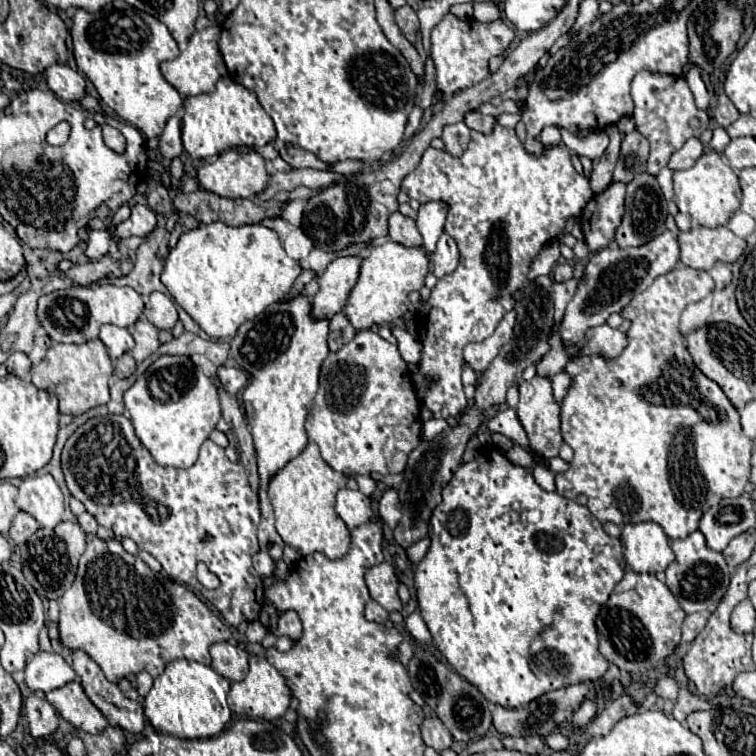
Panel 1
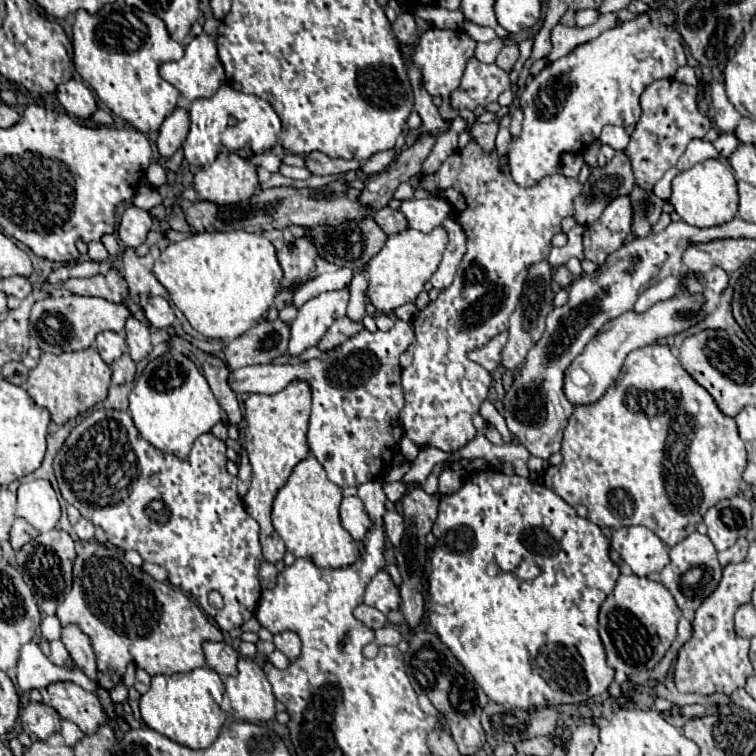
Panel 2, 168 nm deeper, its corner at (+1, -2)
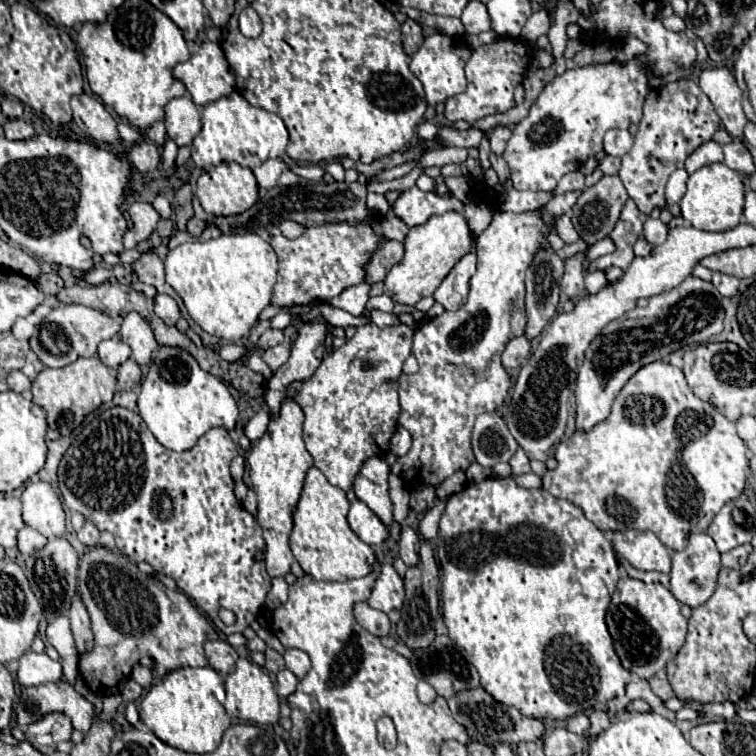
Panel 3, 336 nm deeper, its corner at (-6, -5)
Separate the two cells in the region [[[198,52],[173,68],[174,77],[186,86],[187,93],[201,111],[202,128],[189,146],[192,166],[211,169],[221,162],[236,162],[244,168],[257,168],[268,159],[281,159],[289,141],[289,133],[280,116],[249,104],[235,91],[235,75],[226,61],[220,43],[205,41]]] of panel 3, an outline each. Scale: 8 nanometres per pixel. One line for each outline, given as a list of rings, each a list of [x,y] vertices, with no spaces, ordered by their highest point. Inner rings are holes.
[[[205,41],[198,52],[173,68],[174,77],[186,86],[194,104],[203,107],[235,91],[235,75],[220,43]]]
[[[238,91],[200,108],[202,128],[189,146],[192,166],[211,169],[221,162],[236,162],[244,168],[257,168],[268,159],[281,159],[289,133],[280,116],[249,104]]]

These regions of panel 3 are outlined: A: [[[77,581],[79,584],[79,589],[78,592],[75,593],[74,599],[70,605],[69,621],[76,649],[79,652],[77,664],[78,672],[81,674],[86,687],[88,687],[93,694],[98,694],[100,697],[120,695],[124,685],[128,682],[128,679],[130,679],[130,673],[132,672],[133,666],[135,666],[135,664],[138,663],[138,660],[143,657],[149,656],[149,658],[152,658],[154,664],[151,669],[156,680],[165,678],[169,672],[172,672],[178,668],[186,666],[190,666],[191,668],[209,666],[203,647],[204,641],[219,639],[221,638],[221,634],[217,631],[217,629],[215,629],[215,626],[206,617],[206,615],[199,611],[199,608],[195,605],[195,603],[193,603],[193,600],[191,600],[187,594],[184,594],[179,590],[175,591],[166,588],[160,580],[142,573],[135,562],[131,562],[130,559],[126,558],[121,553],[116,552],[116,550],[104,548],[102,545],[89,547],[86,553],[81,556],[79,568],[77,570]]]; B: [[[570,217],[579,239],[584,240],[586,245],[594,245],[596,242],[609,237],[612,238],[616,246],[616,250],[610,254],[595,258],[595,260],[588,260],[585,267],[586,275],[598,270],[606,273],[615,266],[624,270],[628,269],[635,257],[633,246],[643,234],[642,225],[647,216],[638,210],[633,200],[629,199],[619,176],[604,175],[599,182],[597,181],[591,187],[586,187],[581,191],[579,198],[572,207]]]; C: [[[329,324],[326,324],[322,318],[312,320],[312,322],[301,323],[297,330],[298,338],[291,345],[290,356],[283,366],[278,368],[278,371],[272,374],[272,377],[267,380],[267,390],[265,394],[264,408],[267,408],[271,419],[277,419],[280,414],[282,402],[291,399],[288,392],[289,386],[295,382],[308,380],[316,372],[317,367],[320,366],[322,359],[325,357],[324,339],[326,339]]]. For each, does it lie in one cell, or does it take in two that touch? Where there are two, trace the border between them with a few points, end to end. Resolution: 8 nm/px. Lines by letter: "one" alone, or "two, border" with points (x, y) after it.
A: two, border (78, 591), (85, 605), (93, 635), (93, 645), (91, 648), (79, 653)
B: two, border (629, 199), (621, 207), (618, 219), (608, 234), (609, 236)
C: one

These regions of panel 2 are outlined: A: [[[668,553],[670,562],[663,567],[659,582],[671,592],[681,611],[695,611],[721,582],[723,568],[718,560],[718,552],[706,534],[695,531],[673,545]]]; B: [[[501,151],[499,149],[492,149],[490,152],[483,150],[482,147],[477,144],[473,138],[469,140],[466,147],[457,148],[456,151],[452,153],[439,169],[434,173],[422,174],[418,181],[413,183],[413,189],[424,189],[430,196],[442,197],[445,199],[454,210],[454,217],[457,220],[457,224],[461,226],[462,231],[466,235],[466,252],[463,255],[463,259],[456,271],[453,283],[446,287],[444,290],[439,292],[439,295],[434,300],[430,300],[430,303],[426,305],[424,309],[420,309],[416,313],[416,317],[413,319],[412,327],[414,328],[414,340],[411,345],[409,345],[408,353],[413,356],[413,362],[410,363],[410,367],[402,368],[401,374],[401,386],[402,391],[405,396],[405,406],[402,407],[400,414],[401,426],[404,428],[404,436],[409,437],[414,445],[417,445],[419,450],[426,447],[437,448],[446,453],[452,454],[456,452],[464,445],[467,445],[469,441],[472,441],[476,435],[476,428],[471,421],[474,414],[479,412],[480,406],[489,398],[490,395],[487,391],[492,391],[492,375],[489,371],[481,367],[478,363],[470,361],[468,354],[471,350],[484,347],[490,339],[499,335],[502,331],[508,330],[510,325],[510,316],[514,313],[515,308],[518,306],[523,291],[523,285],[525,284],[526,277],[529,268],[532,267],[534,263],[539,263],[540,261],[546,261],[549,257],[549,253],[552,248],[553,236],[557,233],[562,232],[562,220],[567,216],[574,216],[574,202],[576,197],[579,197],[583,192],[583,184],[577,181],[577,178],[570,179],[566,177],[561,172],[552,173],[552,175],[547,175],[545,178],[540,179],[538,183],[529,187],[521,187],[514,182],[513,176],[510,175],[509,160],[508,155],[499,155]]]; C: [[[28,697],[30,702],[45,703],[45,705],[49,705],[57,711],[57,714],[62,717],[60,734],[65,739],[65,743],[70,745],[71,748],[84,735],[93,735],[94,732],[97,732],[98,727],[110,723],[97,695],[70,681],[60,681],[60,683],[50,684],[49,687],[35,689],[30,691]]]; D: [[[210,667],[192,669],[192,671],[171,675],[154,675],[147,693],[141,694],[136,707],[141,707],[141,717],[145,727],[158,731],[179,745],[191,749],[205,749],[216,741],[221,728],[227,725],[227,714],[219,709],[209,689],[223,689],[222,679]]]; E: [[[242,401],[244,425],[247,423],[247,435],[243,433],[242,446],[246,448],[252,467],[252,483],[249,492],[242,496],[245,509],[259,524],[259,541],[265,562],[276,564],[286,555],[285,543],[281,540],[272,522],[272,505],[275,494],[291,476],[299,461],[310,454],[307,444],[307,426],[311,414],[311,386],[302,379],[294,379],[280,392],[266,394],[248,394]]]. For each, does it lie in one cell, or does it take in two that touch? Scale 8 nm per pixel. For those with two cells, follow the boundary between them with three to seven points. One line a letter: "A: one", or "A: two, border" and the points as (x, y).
A: one
B: one
C: two, border (62, 720), (70, 720), (84, 734)
D: one
E: one

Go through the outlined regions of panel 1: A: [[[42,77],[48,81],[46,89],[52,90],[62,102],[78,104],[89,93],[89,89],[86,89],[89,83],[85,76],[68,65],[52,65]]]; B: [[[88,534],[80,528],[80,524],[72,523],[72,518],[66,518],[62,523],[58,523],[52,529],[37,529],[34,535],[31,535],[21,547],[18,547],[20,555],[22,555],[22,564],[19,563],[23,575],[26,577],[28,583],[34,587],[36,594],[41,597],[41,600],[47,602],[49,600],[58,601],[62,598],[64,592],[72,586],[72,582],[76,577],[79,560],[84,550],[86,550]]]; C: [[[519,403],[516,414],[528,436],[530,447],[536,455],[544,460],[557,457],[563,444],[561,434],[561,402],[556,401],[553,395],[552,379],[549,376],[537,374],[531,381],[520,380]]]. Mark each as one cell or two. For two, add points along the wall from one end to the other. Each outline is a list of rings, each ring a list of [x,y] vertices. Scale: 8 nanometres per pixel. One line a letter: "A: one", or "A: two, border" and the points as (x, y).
A: one
B: one
C: one

